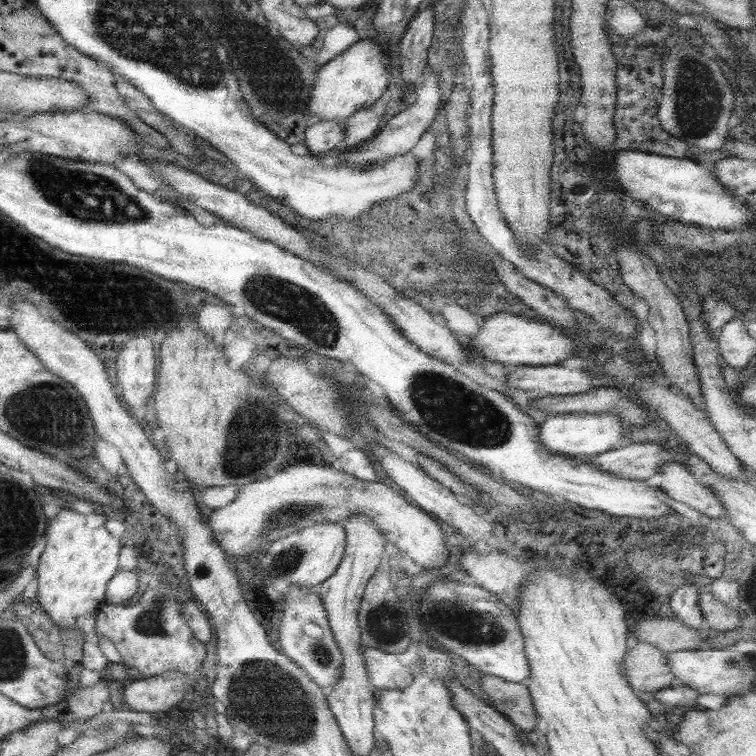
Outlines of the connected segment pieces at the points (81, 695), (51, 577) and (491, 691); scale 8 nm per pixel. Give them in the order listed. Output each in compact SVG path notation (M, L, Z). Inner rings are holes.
M101 678L87 688L71 690L67 698L67 708L71 719L85 720L101 711L101 704L108 698L108 681Z
M68 508L62 510L54 516L47 524L47 543L41 552L35 574L37 578L36 602L49 620L55 626L63 628L75 628L83 634L83 651L79 661L81 669L103 672L109 667L109 663L97 647L97 635L95 635L95 613L105 604L104 593L107 582L118 570L118 551L120 549L119 539L112 538L104 528L105 517L93 514L81 515Z
M487 675L479 678L478 683L481 692L491 700L493 708L513 726L531 735L540 729L524 683L507 682Z

